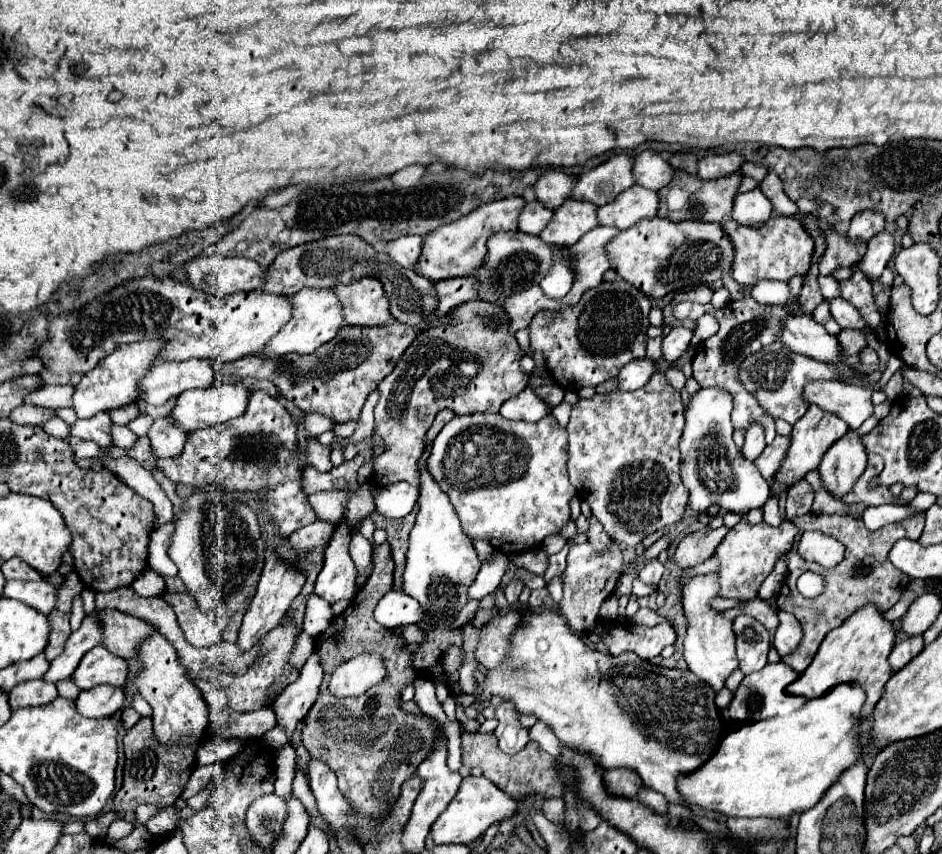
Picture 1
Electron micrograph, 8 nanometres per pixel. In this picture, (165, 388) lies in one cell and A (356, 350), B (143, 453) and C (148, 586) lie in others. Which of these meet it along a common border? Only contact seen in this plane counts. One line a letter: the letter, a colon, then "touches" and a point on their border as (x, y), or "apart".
A: touches (213, 370)
B: apart
C: apart

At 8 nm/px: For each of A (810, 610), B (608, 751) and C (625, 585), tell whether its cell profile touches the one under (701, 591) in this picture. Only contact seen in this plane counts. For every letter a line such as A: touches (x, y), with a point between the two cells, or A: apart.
A: apart
B: touches (701, 679)
C: apart

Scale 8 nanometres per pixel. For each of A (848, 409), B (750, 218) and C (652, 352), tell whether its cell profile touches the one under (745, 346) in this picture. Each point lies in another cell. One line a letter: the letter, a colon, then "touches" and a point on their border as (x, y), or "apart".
A: apart
B: apart
C: apart

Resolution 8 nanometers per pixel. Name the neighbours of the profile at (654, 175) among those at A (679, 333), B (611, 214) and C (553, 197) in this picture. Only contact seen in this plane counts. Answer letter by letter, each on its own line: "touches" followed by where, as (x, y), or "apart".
A: apart
B: touches (645, 187)
C: apart

